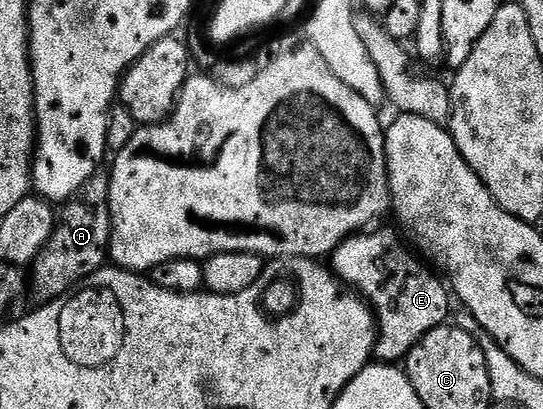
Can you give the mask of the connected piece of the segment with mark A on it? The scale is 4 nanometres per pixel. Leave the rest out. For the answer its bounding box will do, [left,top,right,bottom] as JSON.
[30,175,112,303]

